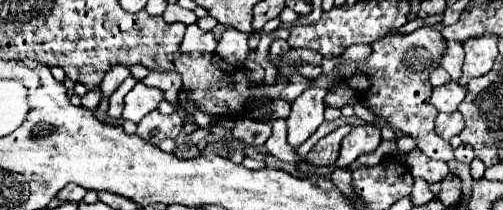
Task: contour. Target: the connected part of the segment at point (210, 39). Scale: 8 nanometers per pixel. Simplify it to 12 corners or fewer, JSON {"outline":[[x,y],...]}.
{"outline":[[189,25],[181,43],[183,51],[213,53],[213,31]]}

